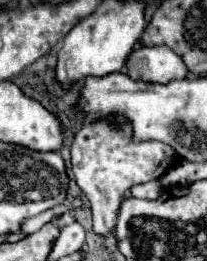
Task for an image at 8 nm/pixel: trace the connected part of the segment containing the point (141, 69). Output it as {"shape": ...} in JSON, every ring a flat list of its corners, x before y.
{"shape":[[166,45,140,47,130,53,126,71,132,79,146,79,156,83,168,83,172,79,188,77,188,67,182,57]]}

